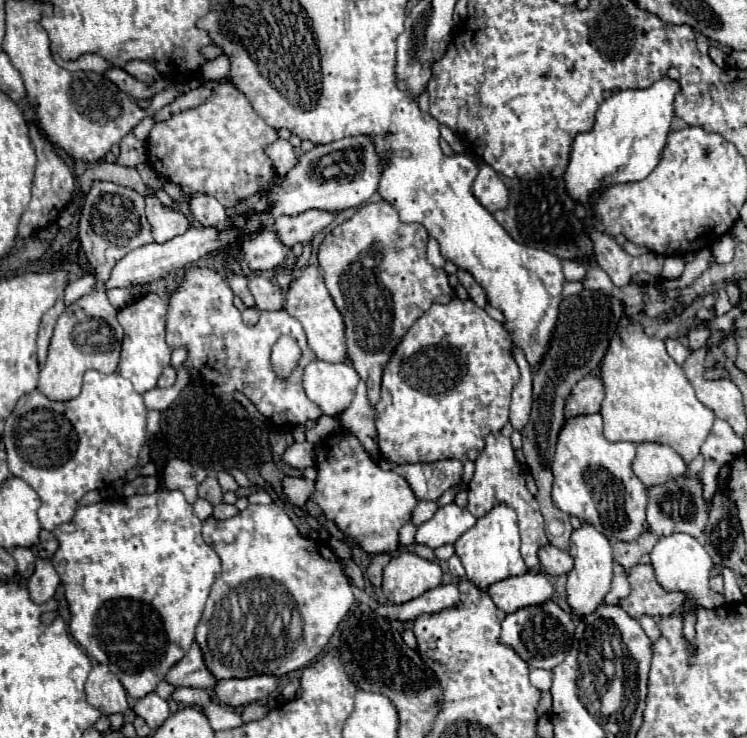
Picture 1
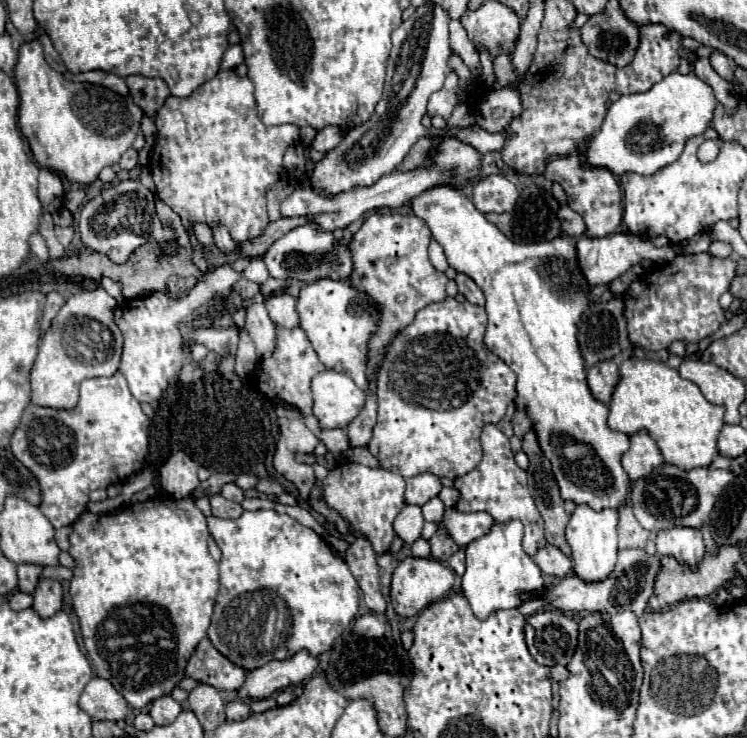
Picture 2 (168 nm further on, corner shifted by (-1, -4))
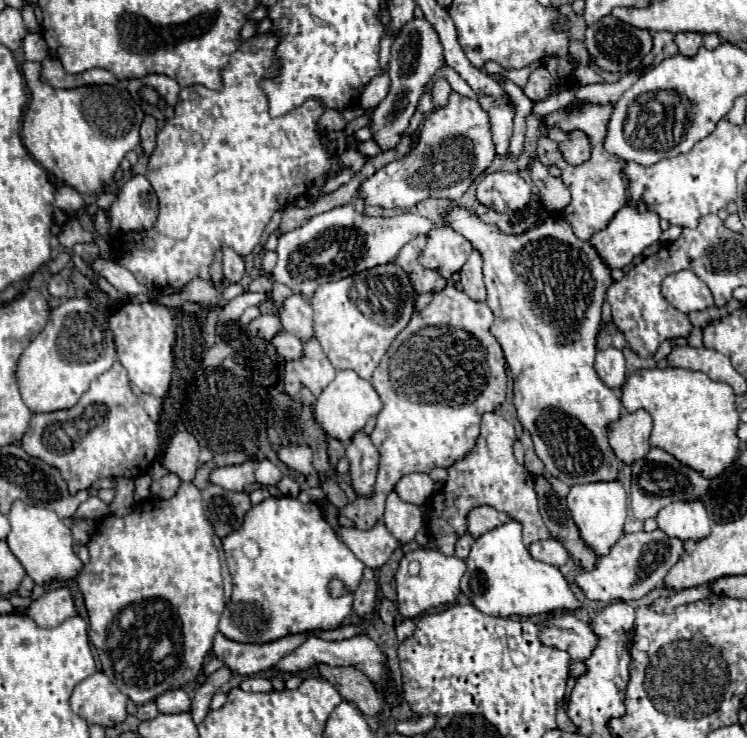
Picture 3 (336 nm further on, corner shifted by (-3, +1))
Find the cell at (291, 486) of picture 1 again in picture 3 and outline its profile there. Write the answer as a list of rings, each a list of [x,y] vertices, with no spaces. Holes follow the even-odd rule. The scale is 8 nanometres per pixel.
[[[286,445],[284,449],[278,449],[278,459],[290,469],[302,473],[310,487],[318,487],[320,481],[312,467],[312,449],[308,449],[308,445]]]

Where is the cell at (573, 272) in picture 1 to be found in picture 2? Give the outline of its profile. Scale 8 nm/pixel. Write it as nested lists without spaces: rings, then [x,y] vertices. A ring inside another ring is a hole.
[[[616,232],[612,236],[604,236],[604,238],[578,238],[576,242],[576,250],[578,250],[578,260],[582,266],[582,272],[586,274],[586,280],[590,282],[590,286],[596,284],[610,284],[614,278],[622,276],[630,266],[634,266],[638,260],[652,260],[652,262],[672,262],[676,256],[676,250],[672,244],[666,244],[662,248],[658,248],[650,236],[646,234],[632,234],[632,232]]]

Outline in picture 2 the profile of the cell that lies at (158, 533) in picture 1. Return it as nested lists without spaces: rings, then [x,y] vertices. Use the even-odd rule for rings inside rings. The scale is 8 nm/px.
[[[146,500],[146,502],[138,502],[132,504],[120,512],[114,514],[92,514],[92,512],[84,512],[76,522],[74,522],[74,532],[70,534],[70,554],[76,560],[76,568],[74,578],[70,582],[70,596],[74,602],[74,612],[78,614],[80,620],[80,630],[82,630],[82,638],[84,638],[84,646],[88,652],[90,662],[96,668],[96,674],[100,678],[106,678],[124,698],[132,708],[144,708],[150,702],[154,702],[160,696],[166,696],[172,692],[172,688],[186,676],[186,664],[188,658],[194,654],[196,646],[200,644],[200,640],[206,636],[210,620],[212,620],[212,612],[214,612],[214,600],[216,600],[216,592],[220,588],[220,576],[218,576],[218,562],[210,556],[208,546],[206,546],[206,538],[208,538],[208,526],[206,526],[206,516],[198,510],[198,506],[192,500]]]

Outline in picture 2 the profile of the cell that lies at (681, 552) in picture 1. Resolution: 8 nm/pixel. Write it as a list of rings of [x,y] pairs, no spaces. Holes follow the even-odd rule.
[[[672,526],[658,532],[656,548],[660,556],[674,556],[678,562],[694,566],[704,556],[704,536],[700,528]]]

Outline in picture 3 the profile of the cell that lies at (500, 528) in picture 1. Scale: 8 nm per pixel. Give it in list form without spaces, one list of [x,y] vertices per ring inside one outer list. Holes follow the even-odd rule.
[[[514,519],[484,533],[472,545],[470,557],[466,559],[468,575],[462,577],[460,589],[486,615],[540,615],[556,609],[576,609],[576,601],[568,581],[558,567],[534,561],[528,547],[522,541],[522,525]]]

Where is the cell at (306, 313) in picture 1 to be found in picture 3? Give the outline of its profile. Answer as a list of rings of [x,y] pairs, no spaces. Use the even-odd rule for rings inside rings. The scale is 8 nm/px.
[[[386,263],[340,281],[320,285],[310,299],[310,307],[314,311],[314,335],[334,369],[352,369],[362,379],[370,379],[394,337],[412,317],[414,289],[400,267]],[[352,291],[356,291],[360,303],[368,305],[366,311],[358,307],[360,303],[352,301]]]

